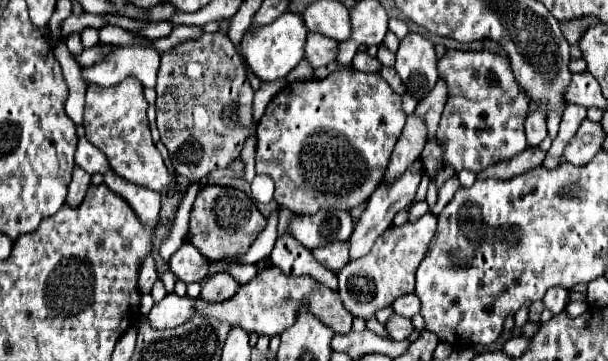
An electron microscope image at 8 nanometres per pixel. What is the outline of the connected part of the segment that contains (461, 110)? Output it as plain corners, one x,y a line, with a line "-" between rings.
447,51
447,55
439,59
439,75
443,75
449,87
449,101
445,105
437,129
439,137
447,137
445,165
455,167
457,171
461,169
483,171
489,165
509,159
527,147
523,133
523,115
529,107
529,97
519,87
519,83
515,83
515,75
511,71
511,63
507,57
489,51

